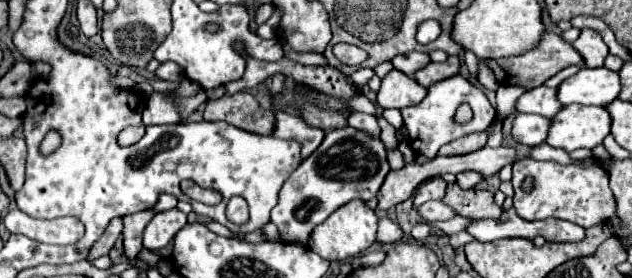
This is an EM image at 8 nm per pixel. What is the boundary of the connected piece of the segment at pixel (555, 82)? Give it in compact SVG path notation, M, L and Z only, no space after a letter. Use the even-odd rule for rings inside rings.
M569 66L554 75L547 83L545 83L545 85L547 85L547 87L556 88L563 79L567 79L576 74L581 68L582 66Z

